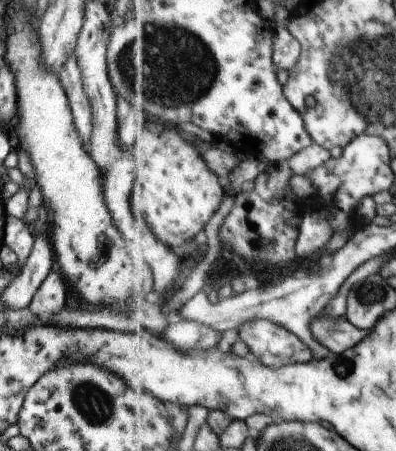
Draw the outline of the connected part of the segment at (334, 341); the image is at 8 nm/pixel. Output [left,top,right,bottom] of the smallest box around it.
[311,314,370,354]

